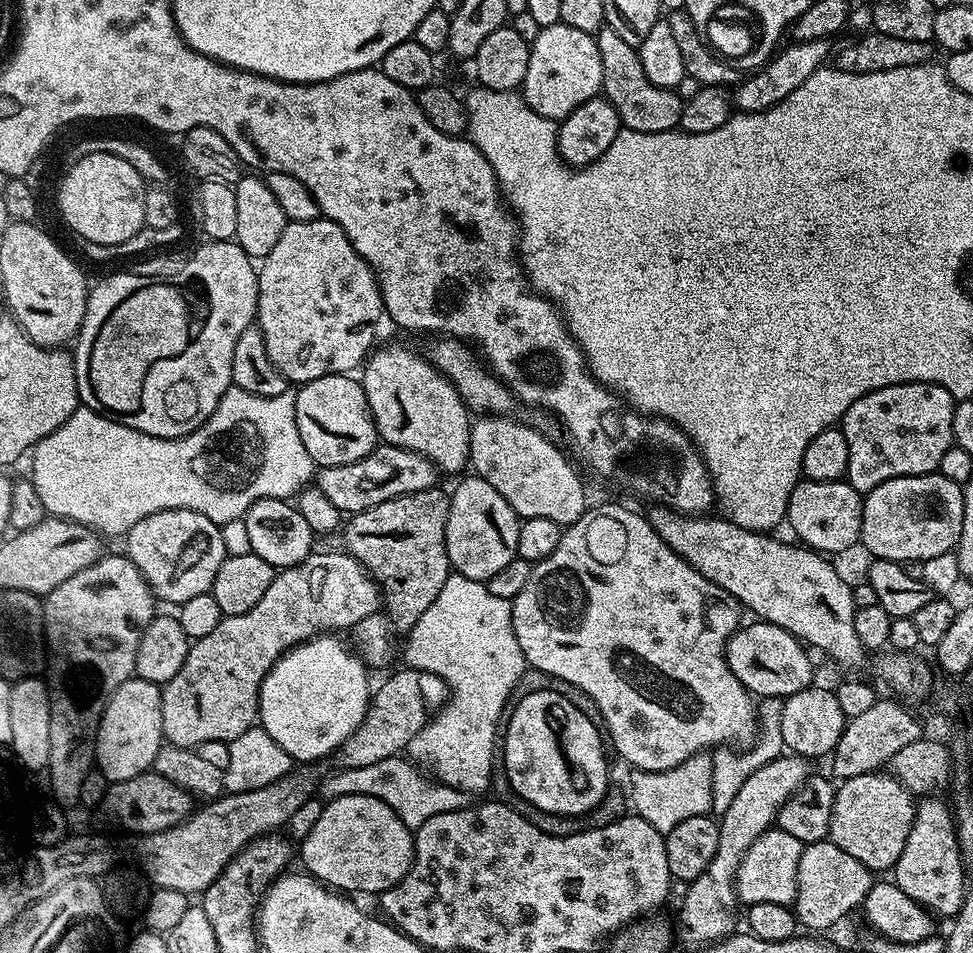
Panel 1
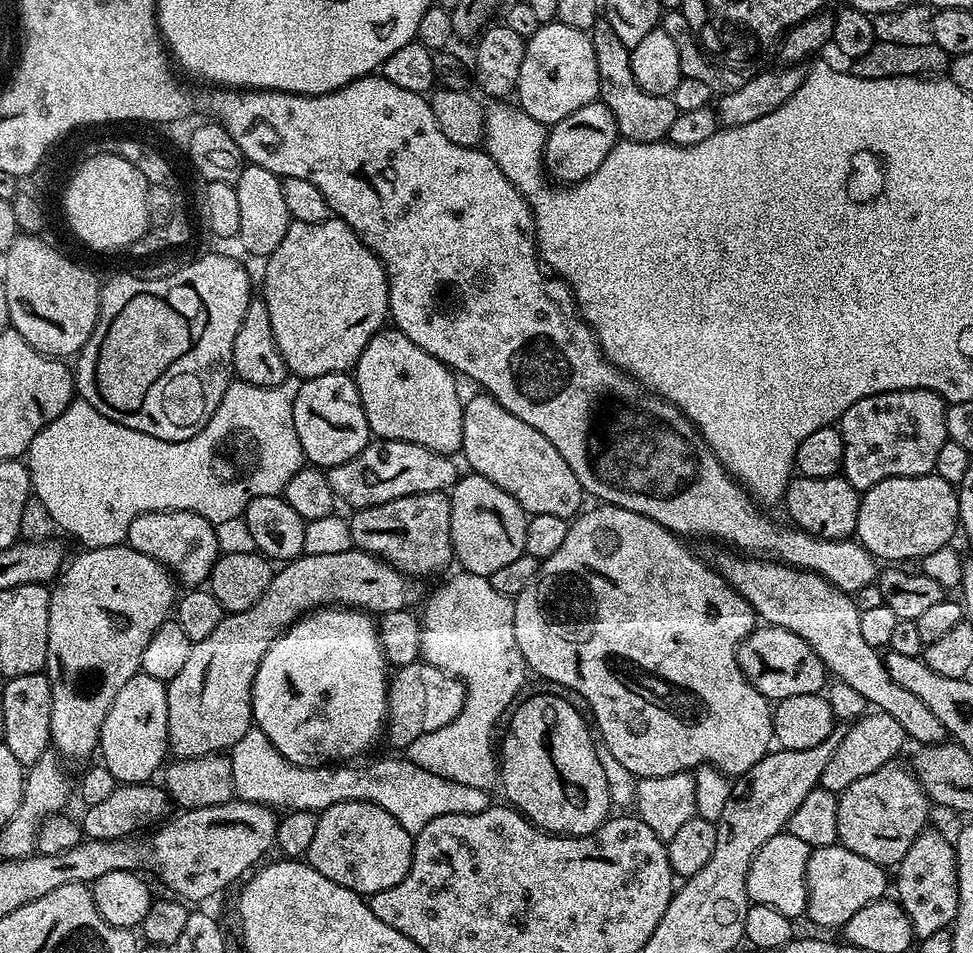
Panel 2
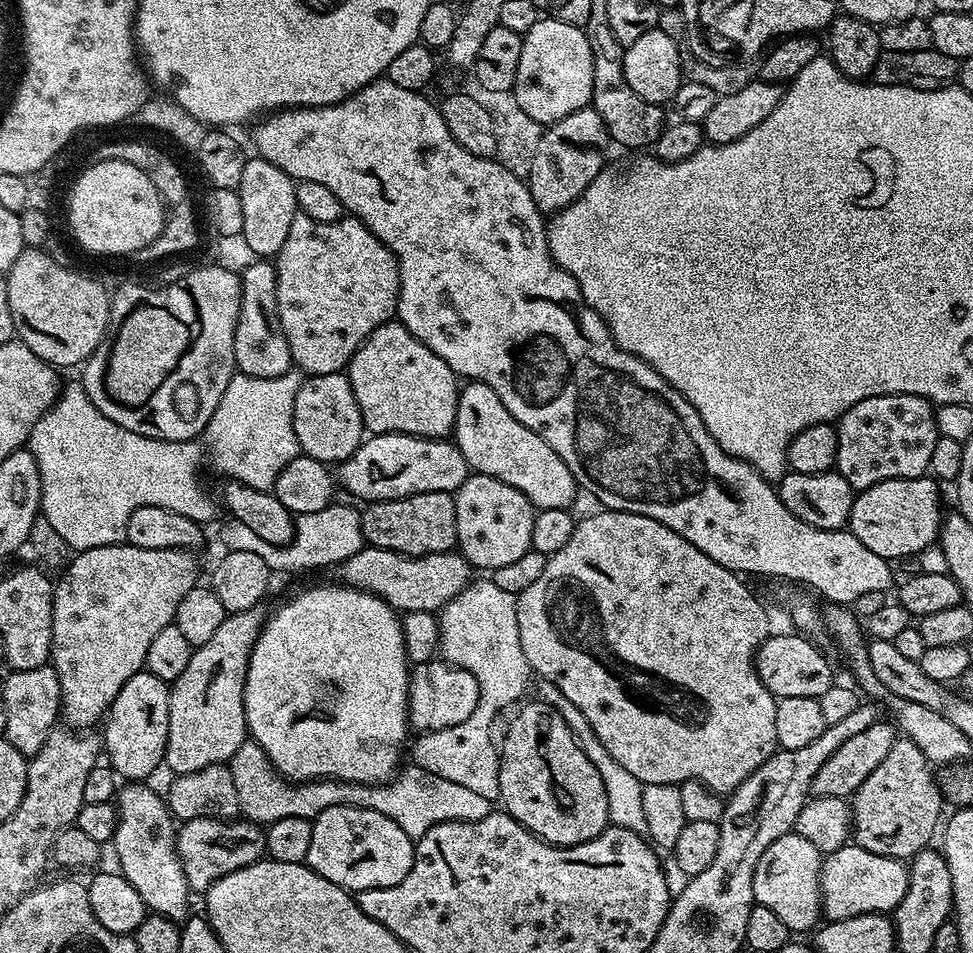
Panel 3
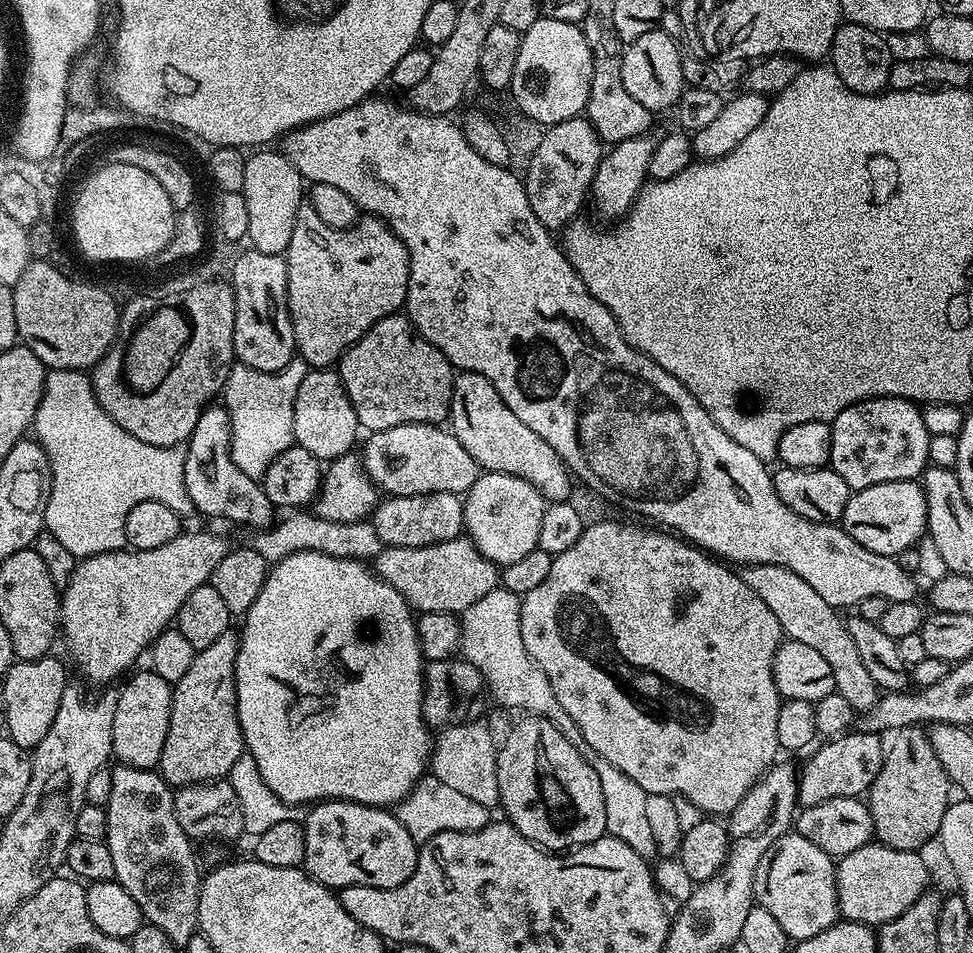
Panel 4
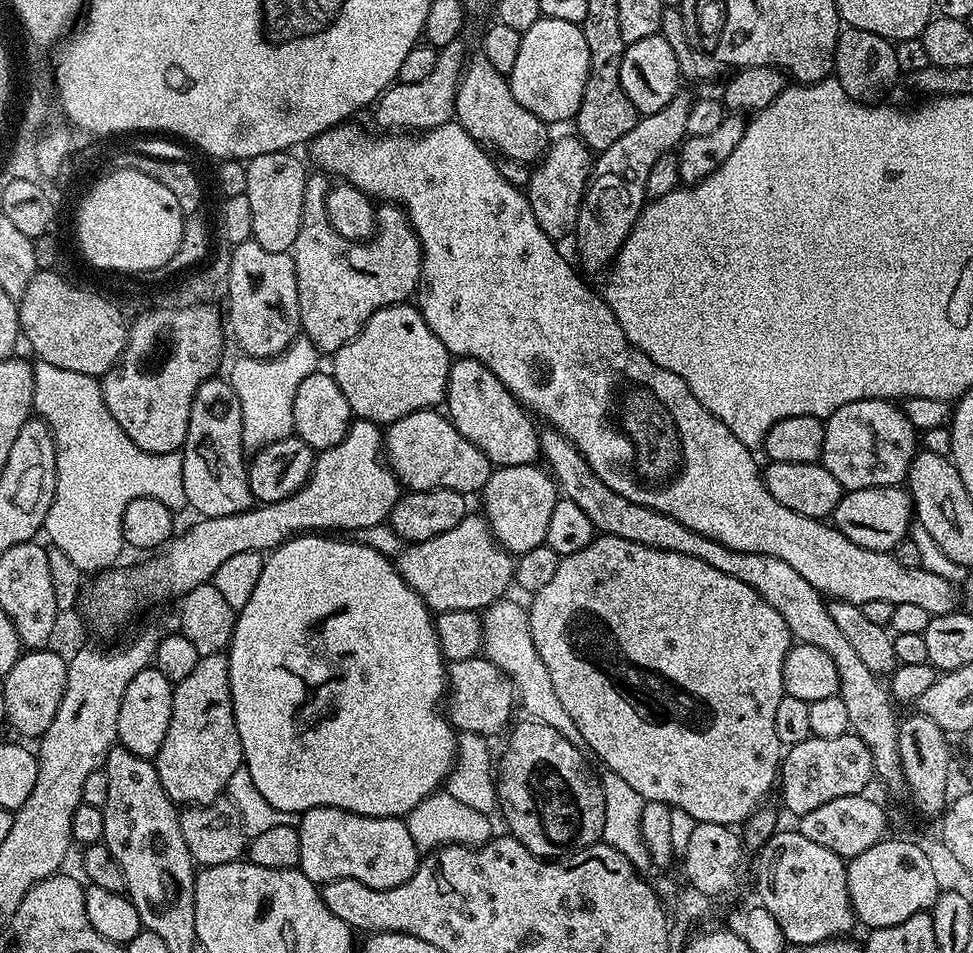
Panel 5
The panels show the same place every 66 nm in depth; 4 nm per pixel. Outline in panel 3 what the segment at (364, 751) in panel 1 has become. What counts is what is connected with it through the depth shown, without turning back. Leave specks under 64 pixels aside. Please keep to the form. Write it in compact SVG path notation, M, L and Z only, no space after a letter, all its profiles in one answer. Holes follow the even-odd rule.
M433 658L424 664L417 664L411 669L408 677L408 722L417 733L437 732L450 726L458 726L474 714L474 706L478 706L478 682L474 674L449 664L440 658Z

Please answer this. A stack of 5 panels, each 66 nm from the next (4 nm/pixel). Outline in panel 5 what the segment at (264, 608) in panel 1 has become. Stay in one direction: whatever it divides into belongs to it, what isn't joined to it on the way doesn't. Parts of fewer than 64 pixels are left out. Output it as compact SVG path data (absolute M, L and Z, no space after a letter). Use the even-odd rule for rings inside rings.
M469 514L446 534L429 540L409 543L394 563L402 578L433 613L470 611L479 613L514 584L514 560L507 550L492 537L488 521L480 514ZM227 655L202 656L198 666L172 690L170 730L154 757L163 790L177 806L209 804L221 799L234 770L242 767L244 751L232 713Z

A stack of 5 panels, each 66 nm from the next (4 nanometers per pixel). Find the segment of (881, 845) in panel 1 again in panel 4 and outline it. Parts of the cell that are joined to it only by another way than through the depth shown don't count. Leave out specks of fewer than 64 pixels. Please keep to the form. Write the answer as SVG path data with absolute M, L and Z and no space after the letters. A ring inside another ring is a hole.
M923 727L901 728L891 740L884 754L882 770L868 787L866 803L872 815L875 839L894 850L914 852L923 849L927 840L935 841L939 837L950 803L950 781Z

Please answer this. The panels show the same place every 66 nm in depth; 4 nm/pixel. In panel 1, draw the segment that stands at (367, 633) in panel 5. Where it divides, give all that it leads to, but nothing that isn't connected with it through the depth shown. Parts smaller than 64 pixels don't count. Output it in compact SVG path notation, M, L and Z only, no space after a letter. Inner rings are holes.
M325 634L316 636L313 640L306 640L296 648L291 648L273 666L268 677L264 680L264 684L260 687L259 723L292 756L293 761L316 762L312 760L320 760L323 756L331 757L337 748L341 748L351 738L354 730L358 730L358 726L363 722L364 716L368 712L370 703L370 688L368 692L369 669L355 651L348 652L347 646L340 639L339 635ZM292 672L296 676L301 676L304 680L312 680L315 676L337 676L338 679L344 680L344 696L332 696L332 688L328 684L321 686L320 696L307 696L307 686L299 684L292 677Z

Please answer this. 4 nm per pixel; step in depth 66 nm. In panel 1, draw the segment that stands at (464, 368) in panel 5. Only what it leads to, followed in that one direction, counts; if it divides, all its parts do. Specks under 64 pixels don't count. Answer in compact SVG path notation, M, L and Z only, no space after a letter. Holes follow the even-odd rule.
M484 414L472 420L470 430L470 468L475 475L482 477L510 506L516 511L517 516L524 520L530 518L550 518L550 522L567 526L578 522L582 514L589 507L590 501L584 493L584 484L576 473L577 465L564 457L564 452L556 444L551 444L542 433L528 424L519 424L508 414Z

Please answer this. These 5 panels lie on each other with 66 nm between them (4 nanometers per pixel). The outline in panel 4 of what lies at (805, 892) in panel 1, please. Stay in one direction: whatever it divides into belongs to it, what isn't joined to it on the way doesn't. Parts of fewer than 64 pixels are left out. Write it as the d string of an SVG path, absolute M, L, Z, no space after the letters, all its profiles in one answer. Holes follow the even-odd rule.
M870 842L850 854L839 857L836 865L836 893L840 916L859 924L889 924L898 914L910 910L929 887L928 868L919 851L894 850L879 842Z

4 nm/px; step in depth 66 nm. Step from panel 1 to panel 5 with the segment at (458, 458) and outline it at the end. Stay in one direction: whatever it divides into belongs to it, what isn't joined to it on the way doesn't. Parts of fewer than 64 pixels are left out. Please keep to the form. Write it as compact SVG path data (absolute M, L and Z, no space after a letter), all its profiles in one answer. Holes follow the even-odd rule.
M415 303L391 304L375 312L362 330L331 357L330 374L346 394L353 417L381 426L406 414L435 409L448 395L448 371L453 357L426 326Z

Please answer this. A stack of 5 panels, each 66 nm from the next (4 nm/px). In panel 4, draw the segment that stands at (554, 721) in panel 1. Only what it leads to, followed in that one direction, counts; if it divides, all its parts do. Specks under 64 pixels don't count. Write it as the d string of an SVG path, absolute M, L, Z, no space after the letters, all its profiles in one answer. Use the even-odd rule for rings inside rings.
M525 715L525 720L520 720L508 732L504 744L499 745L496 754L496 773L498 774L498 794L500 795L499 807L504 808L507 823L513 824L522 835L530 842L539 844L545 850L571 850L573 848L581 848L584 844L594 842L608 831L606 826L606 798L602 798L602 782L596 780L596 771L594 766L590 766L590 762L586 762L586 758L582 758L582 754L578 754L578 750L574 750L574 746L570 746L570 742L562 734L562 730L558 730L558 726L554 726L544 716Z

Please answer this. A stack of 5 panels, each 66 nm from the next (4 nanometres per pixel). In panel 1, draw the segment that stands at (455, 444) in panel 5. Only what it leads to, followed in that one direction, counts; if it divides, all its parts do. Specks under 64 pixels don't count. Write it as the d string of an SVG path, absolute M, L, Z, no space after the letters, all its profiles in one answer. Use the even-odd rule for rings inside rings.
M381 443L366 458L342 466L320 468L314 484L338 506L342 514L361 512L378 502L386 502L395 496L421 492L427 488L437 487L438 469L422 454L399 448L393 444Z

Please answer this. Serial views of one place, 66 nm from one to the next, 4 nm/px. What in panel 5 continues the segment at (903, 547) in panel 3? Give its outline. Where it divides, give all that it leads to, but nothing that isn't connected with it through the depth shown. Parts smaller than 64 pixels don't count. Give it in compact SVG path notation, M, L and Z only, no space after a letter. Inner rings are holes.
M900 486L845 491L832 511L830 520L836 529L850 538L850 542L866 550L891 553L906 539L914 524L912 498Z

